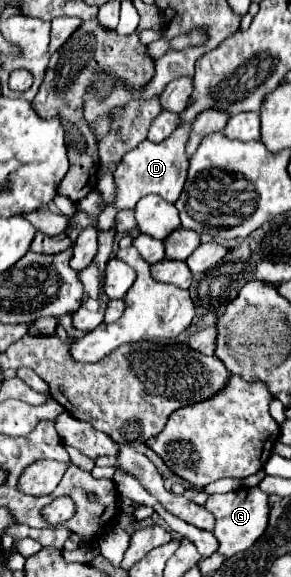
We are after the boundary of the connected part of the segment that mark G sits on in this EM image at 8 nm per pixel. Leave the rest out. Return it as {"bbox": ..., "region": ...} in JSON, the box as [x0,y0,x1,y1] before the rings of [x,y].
{"bbox":[204,487,268,557],"region":[[[242,487],[224,495],[210,495],[206,505],[204,505],[214,517],[216,517],[216,529],[214,535],[220,543],[220,553],[226,557],[232,557],[234,553],[246,551],[250,545],[254,545],[254,541],[258,541],[258,533],[266,531],[268,525],[268,495],[262,493],[258,487]]]}

